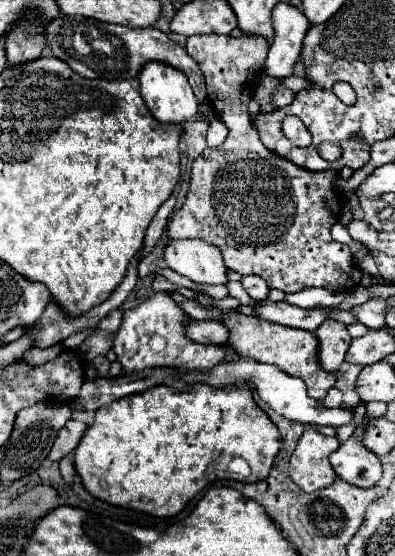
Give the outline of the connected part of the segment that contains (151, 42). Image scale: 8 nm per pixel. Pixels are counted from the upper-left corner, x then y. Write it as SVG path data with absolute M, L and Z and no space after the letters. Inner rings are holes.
M57 16L47 24L47 40L51 46L53 56L67 62L77 74L83 78L107 78L107 80L119 80L119 78L135 78L145 62L157 60L171 64L173 68L179 68L187 74L189 84L197 96L199 102L207 100L205 80L197 66L197 62L185 52L183 46L175 44L165 32L149 26L149 28L129 28L121 24L107 24L93 18L83 16Z

